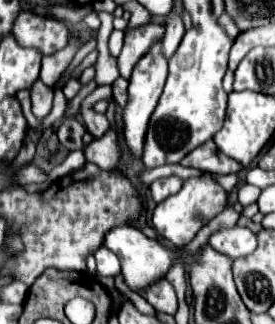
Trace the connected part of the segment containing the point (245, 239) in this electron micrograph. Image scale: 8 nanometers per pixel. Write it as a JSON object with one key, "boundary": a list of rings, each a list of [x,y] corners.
{"boundary":[[[234,225],[230,229],[214,233],[208,243],[218,253],[222,253],[230,259],[238,259],[238,257],[250,255],[256,249],[256,235],[248,227]]]}

